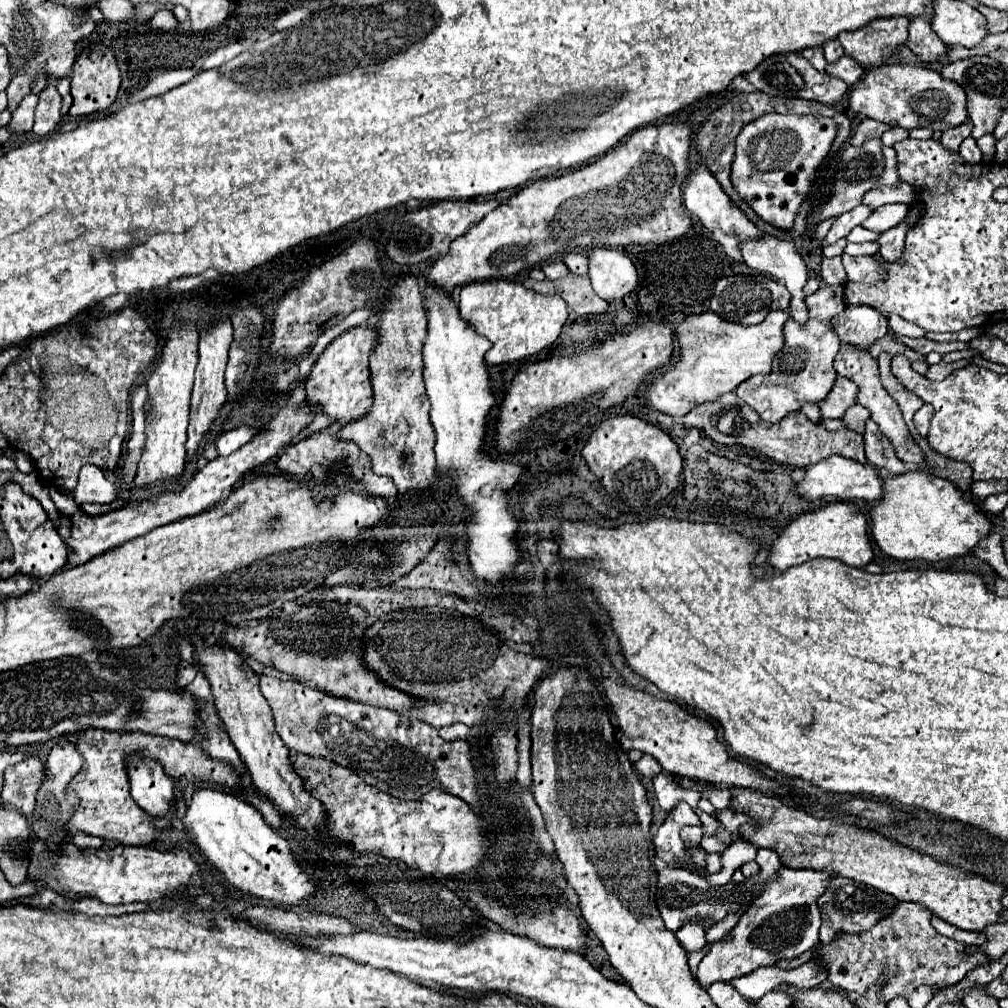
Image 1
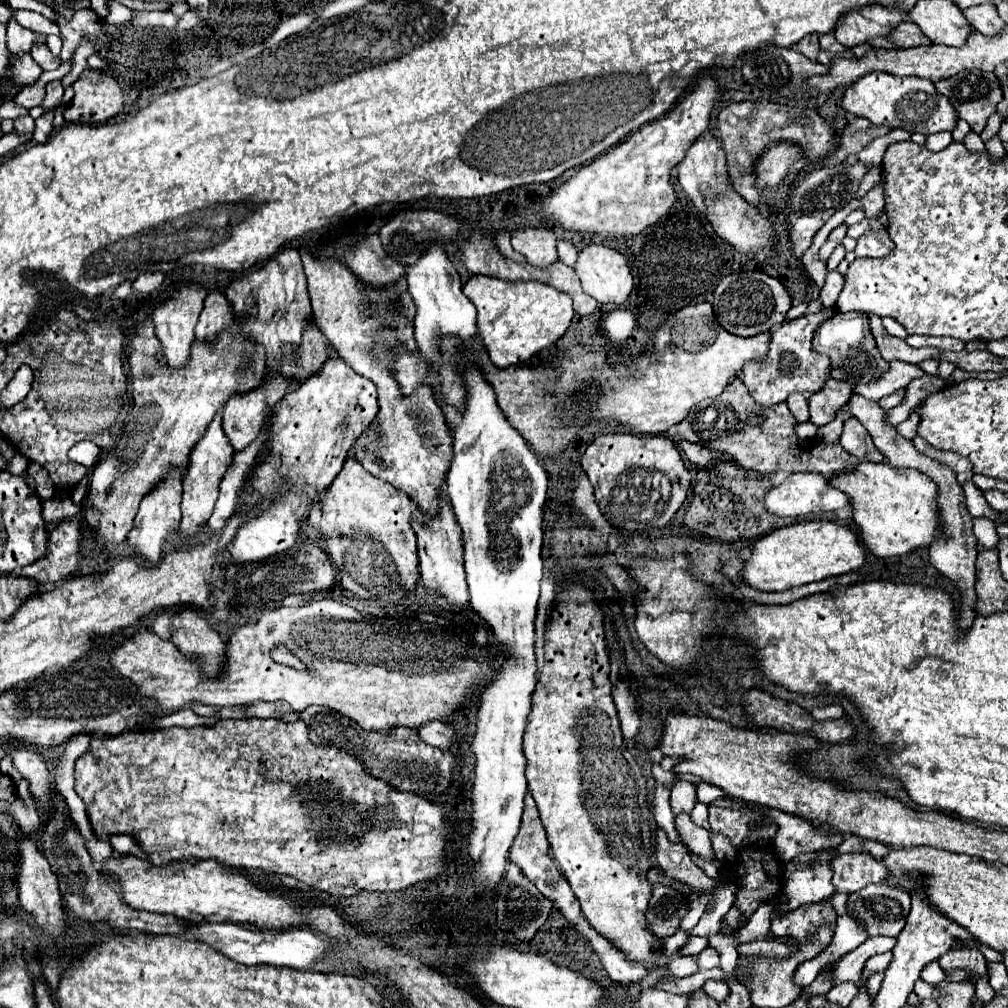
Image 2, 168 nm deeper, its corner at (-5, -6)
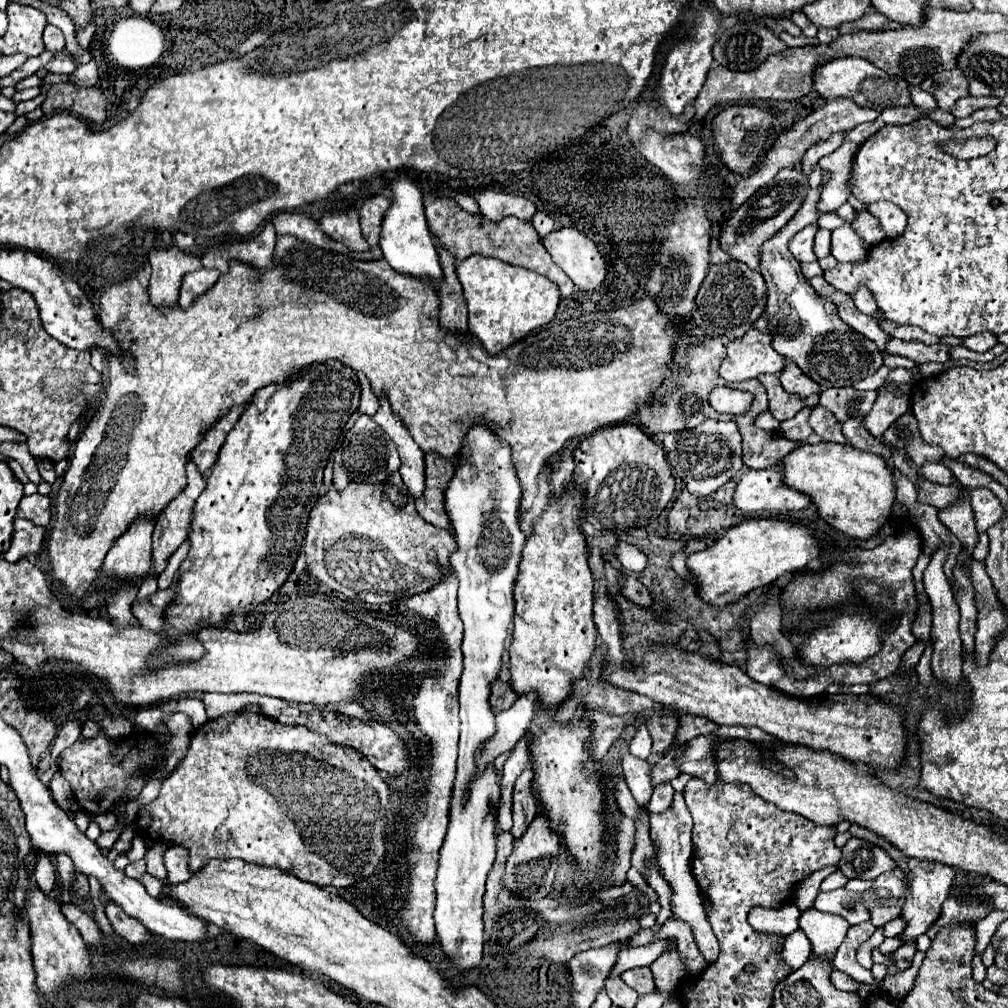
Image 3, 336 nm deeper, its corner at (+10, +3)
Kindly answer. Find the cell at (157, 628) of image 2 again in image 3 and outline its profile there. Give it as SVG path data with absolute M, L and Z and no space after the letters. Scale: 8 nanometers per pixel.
M151 574L151 576L141 584L141 588L139 588L139 592L137 592L135 602L149 600L149 596L153 596L157 590L159 590L159 588L157 588L157 578L155 578L155 574Z

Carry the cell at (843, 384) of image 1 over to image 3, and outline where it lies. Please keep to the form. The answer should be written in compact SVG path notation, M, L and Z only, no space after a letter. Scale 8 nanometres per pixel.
M787 362L787 366L781 372L779 380L781 380L785 392L791 392L791 394L801 396L801 398L809 398L811 394L819 394L821 392L819 384L815 380L811 380L809 376L805 376L801 372L801 368L797 368L797 364L793 364L793 362Z

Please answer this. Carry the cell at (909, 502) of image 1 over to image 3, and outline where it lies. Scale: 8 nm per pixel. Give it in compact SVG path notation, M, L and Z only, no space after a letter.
M821 442L821 444L801 444L797 450L793 450L785 462L783 462L783 474L785 484L791 488L797 488L799 492L811 496L811 500L819 508L819 516L829 522L833 528L841 530L843 534L859 540L869 540L879 532L881 526L885 526L891 518L893 506L895 506L895 472L887 466L887 462L871 452L857 450L849 444L833 444L833 442Z

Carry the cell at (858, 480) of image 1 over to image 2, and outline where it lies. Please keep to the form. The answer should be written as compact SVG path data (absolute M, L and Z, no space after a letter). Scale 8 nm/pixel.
M792 473L784 479L782 485L772 487L766 497L764 497L764 507L768 513L778 515L778 517L800 517L800 515L810 515L810 513L828 513L836 511L848 505L848 499L844 493L838 489L832 489L828 485L828 479L824 475L816 473Z

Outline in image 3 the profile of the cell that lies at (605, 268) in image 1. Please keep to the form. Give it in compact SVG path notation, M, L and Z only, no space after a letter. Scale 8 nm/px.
M575 228L551 232L543 246L553 262L573 280L579 290L597 290L607 276L607 266L593 240Z

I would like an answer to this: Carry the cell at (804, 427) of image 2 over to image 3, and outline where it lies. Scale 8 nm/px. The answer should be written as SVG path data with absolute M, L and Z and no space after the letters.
M767 411L757 416L757 418L755 419L755 425L758 428L774 432L779 429L780 422L773 418L772 414Z

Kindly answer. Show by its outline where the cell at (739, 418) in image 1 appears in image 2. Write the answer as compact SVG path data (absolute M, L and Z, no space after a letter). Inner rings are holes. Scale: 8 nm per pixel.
M732 377L728 381L726 389L718 397L704 399L704 401L700 401L700 405L694 405L690 409L688 417L676 425L676 431L678 431L678 435L682 439L688 439L690 443L700 443L700 445L708 445L710 449L716 449L716 451L722 451L722 453L730 453L732 457L736 457L736 461L744 469L752 469L752 471L758 471L762 475L770 475L770 473L776 473L776 471L786 471L786 473L810 471L810 473L820 473L824 477L832 477L832 473L854 471L854 467L860 463L856 457L852 457L850 453L846 453L840 443L828 443L828 445L824 445L824 441L814 441L814 439L802 441L802 439L798 439L796 433L794 433L794 427L796 427L796 421L794 421L792 413L788 411L786 401L776 403L776 405L772 405L768 409L762 409L762 405L758 405L748 395L748 389L744 387L742 379L740 377ZM750 411L754 411L758 415L764 415L764 423L762 425L750 425L750 423L746 423L746 415Z

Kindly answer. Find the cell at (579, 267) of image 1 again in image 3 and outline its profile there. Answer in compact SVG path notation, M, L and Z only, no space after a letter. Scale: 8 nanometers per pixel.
M537 212L537 214L533 216L531 224L533 224L533 228L537 230L537 234L539 234L541 238L545 238L547 234L551 234L551 232L555 230L555 228L553 228L553 220L551 220L549 216L545 216L543 212Z

